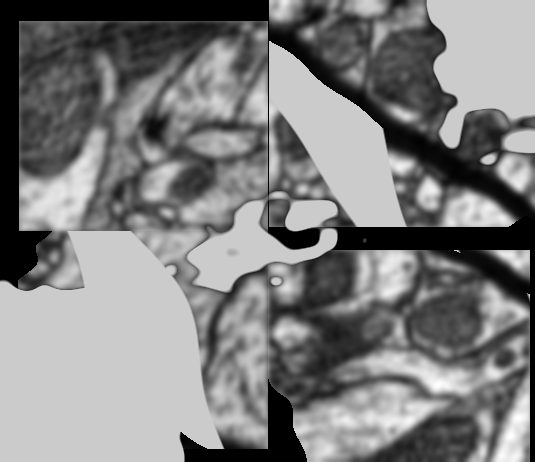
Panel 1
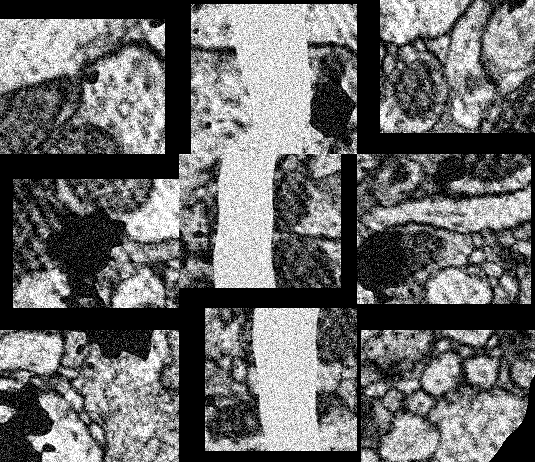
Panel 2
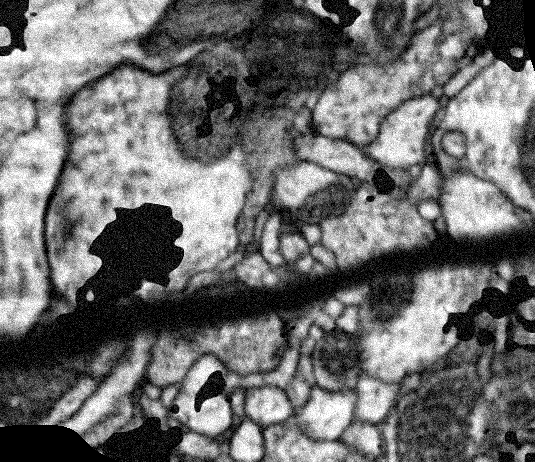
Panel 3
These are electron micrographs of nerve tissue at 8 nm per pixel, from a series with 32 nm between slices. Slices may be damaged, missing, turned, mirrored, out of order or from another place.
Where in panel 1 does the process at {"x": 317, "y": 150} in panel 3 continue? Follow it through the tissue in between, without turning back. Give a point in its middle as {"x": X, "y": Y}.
{"x": 222, "y": 144}

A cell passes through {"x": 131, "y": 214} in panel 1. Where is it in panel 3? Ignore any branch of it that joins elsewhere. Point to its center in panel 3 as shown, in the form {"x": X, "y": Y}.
{"x": 293, "y": 246}

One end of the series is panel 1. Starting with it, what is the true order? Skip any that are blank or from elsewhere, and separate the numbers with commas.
1, 2, 3

